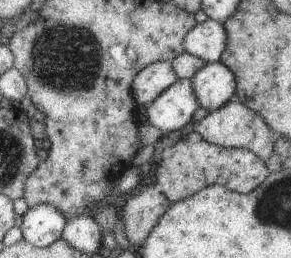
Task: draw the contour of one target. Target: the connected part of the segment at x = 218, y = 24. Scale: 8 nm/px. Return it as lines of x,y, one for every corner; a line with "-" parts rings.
208,18
188,32
185,47
188,53
207,63
220,62
228,47
228,29
224,27
224,22

